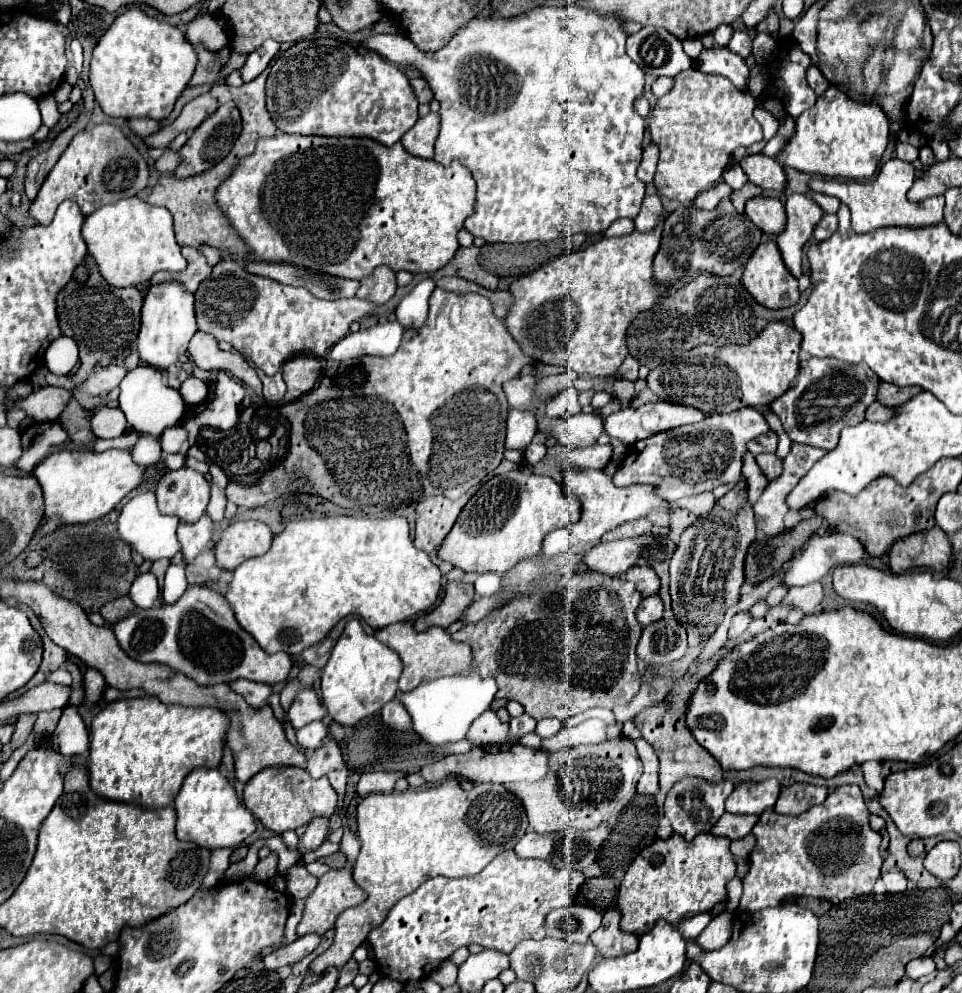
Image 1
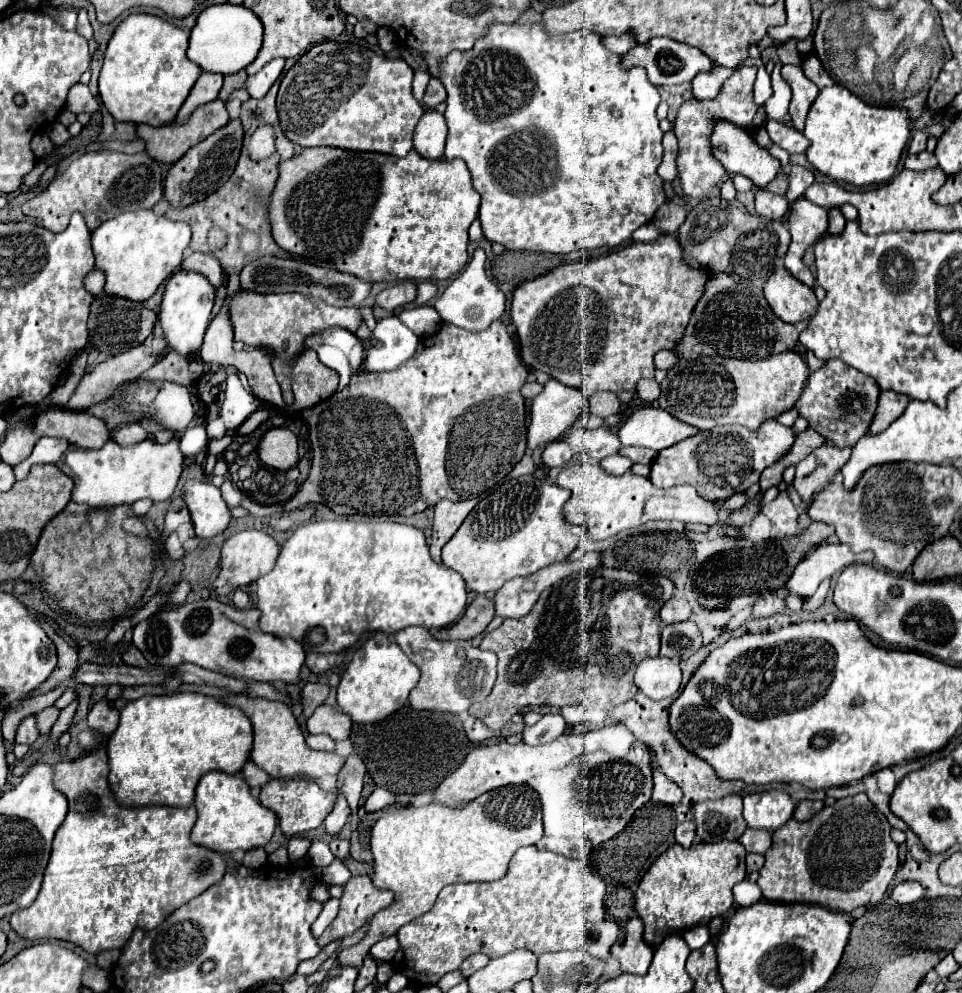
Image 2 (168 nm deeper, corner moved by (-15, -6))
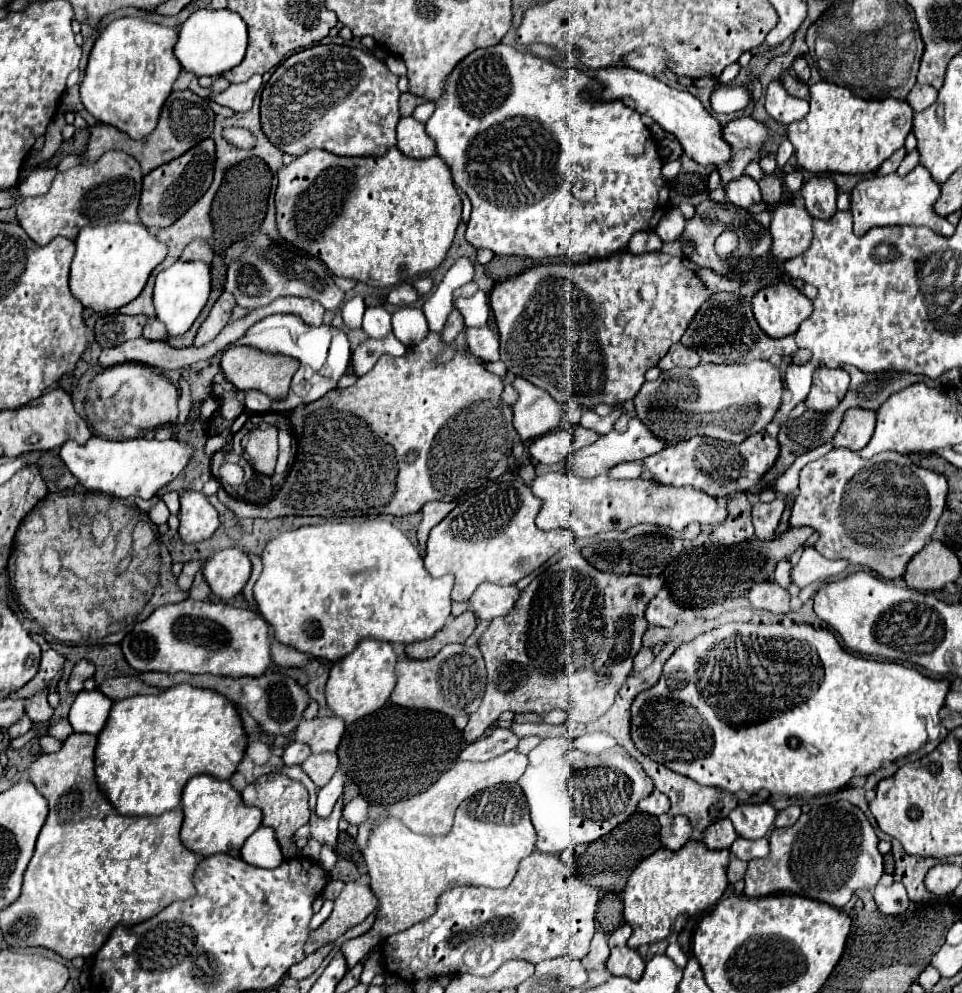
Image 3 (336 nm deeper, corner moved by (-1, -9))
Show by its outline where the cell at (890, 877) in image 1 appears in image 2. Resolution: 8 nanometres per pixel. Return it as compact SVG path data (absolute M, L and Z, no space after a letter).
M902 881L892 889L890 897L900 905L916 903L916 901L922 899L922 885L916 883L916 881Z

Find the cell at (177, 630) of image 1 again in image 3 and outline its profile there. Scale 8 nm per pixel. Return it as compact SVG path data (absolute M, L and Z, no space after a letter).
M192 598L154 610L146 620L134 624L122 640L124 658L136 672L190 672L230 678L266 674L272 666L270 646L268 624L258 612Z

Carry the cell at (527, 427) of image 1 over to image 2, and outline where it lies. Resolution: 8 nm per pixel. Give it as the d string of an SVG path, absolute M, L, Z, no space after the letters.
M548 379L530 407L528 447L536 449L560 439L584 409L584 393Z

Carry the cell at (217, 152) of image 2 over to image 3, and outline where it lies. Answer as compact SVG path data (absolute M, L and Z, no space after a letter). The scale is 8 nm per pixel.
M202 140L202 144L190 148L180 158L152 170L144 176L142 198L140 198L140 222L148 228L164 228L176 222L212 184L216 164L216 146L214 140Z

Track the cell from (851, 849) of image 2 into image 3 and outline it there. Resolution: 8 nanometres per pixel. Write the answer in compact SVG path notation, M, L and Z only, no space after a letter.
M840 800L840 802L812 808L808 814L802 814L798 822L790 828L774 828L770 834L770 854L766 858L748 862L748 870L744 876L744 882L746 882L744 894L750 898L762 898L772 894L792 892L798 896L826 902L840 910L850 902L856 890L874 888L882 872L884 872L882 854L878 852L878 836L872 824L868 822L866 814L858 806Z

